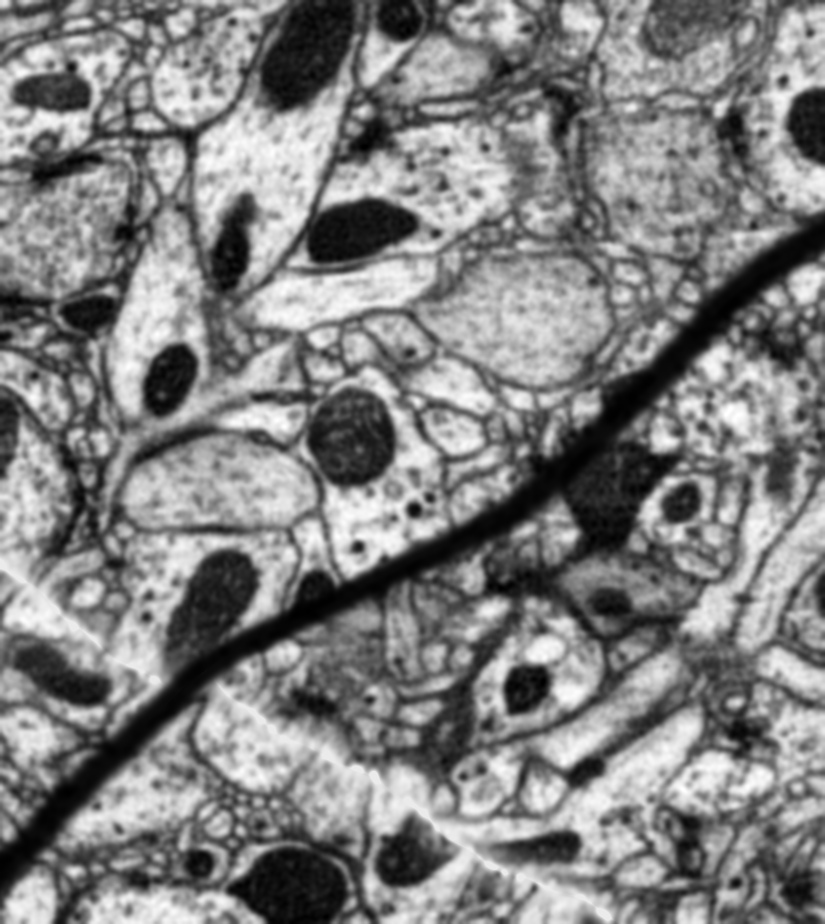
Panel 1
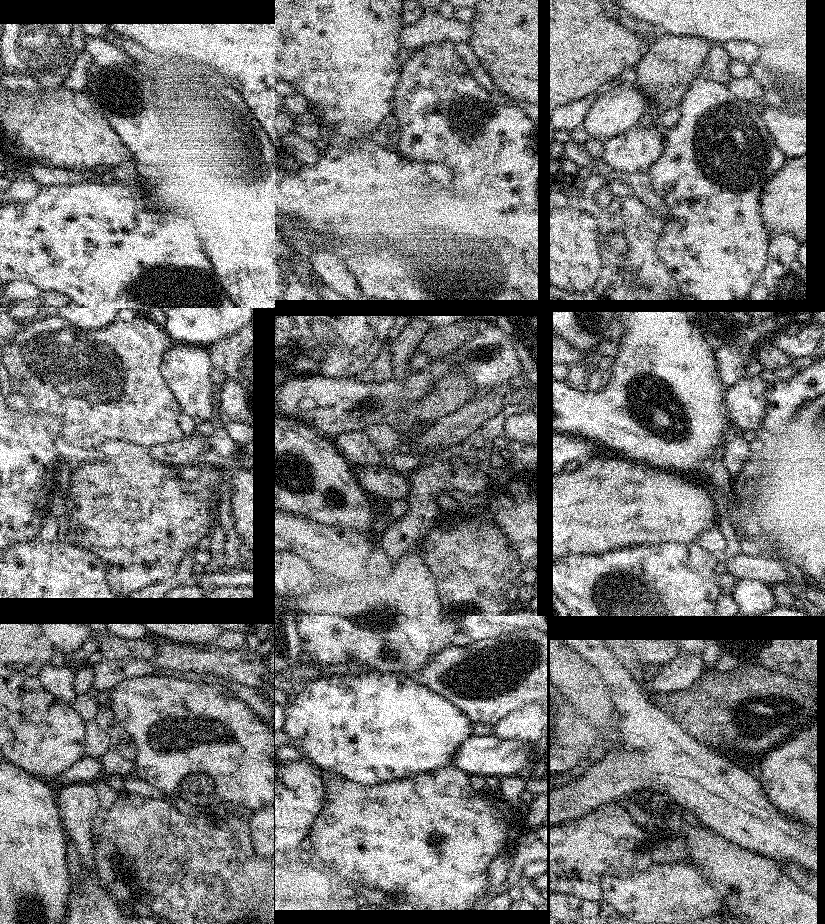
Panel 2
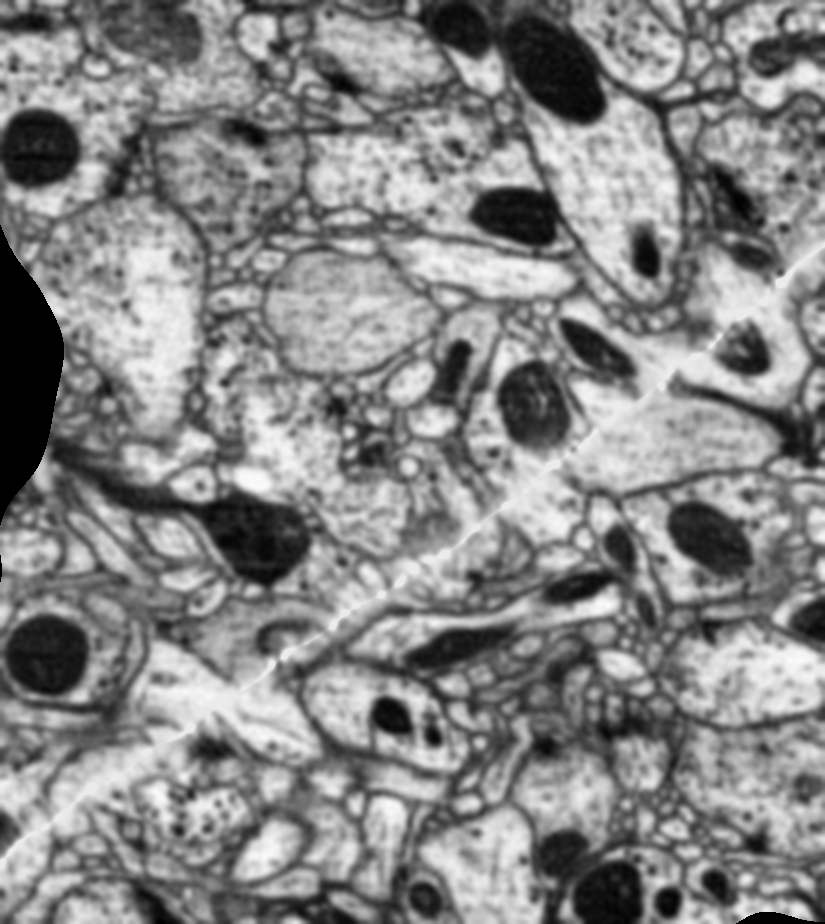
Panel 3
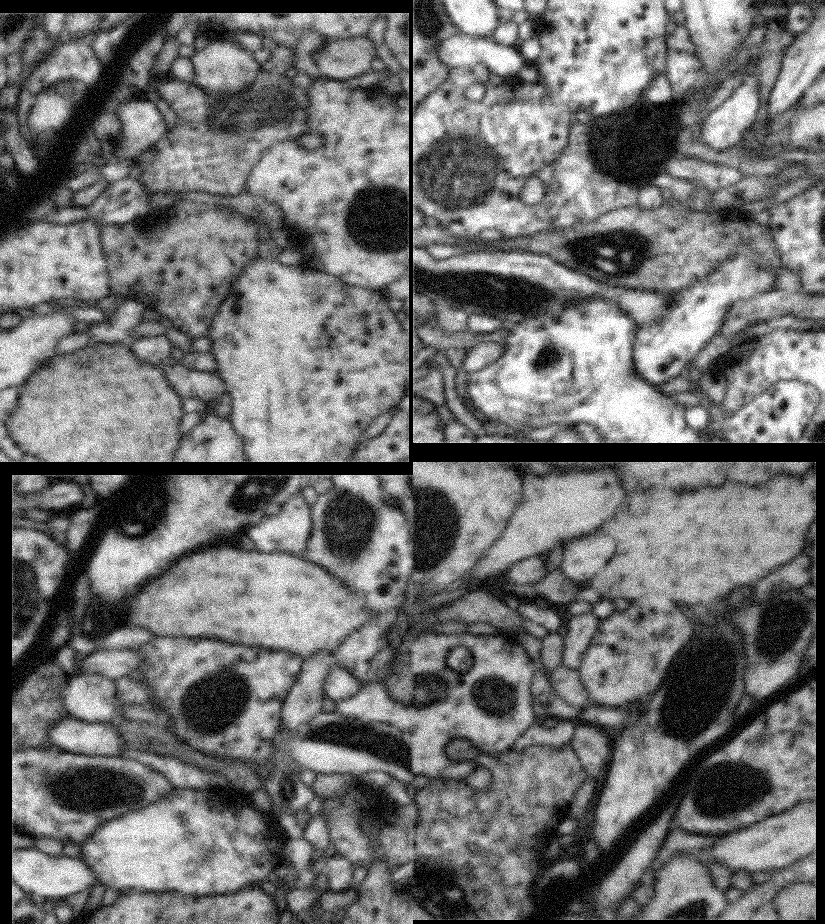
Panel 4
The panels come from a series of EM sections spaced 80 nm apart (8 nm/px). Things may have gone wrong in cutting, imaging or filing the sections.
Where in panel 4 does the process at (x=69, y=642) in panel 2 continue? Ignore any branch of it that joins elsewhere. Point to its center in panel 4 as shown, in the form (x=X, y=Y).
(x=582, y=558)

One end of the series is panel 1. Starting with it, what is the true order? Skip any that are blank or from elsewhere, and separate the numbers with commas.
1, 2, 3, 4

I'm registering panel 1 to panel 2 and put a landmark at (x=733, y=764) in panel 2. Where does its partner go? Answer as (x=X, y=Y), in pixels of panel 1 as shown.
(x=637, y=652)

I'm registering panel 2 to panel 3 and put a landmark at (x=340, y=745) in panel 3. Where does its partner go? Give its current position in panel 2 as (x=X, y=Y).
(x=798, y=829)

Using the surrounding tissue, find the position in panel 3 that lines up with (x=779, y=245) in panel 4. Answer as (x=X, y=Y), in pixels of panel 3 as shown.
(x=132, y=654)

